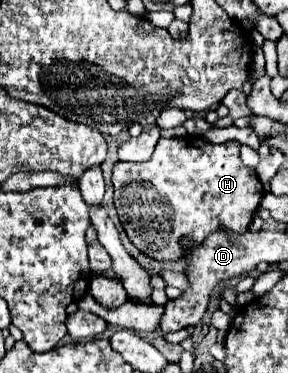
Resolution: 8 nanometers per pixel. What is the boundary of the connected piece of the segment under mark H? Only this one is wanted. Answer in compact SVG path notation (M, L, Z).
M173 137L173 139L159 139L155 153L145 163L125 163L119 161L113 167L113 187L115 187L115 207L121 219L121 225L131 239L131 243L151 259L157 261L179 261L185 257L185 239L187 249L201 245L209 233L225 229L231 233L245 233L251 225L253 213L257 211L263 185L255 171L245 167L239 159L239 143L227 141L215 145L205 137Z

